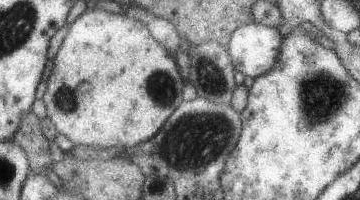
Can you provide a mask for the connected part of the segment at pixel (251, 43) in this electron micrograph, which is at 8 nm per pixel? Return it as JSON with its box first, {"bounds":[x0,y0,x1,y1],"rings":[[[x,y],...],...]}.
{"bounds":[226,21,283,78],"rings":[[[252,21],[230,34],[226,49],[235,71],[255,78],[276,65],[282,42],[283,36],[275,27]]]}

